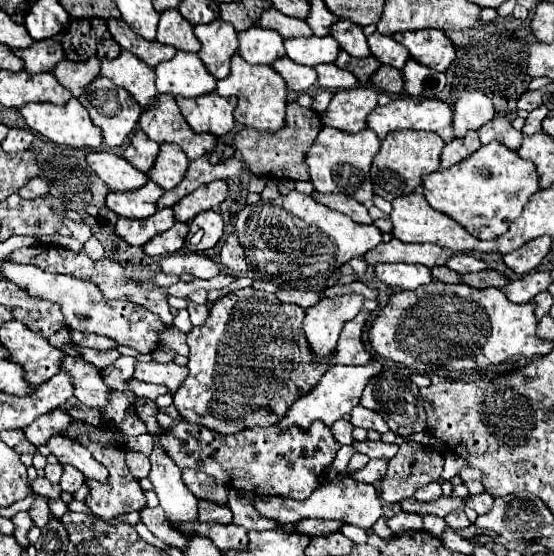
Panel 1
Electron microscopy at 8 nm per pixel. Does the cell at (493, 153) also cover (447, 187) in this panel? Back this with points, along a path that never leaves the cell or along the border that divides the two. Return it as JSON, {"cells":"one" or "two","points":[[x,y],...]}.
{"cells":"one","points":[[469,166]]}

